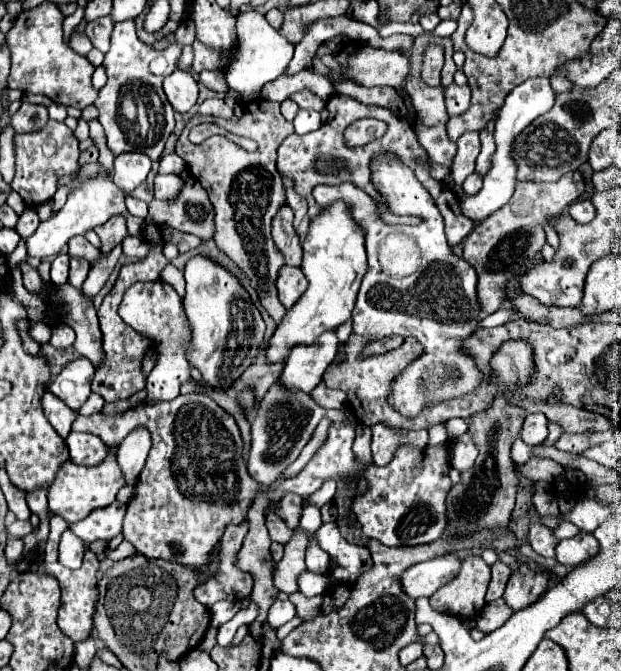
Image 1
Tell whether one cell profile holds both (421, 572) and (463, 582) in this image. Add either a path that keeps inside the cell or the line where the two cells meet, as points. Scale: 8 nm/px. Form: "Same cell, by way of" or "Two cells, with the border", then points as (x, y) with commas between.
Two cells, with the border (429, 596), (432, 596), (446, 583), (452, 582), (452, 579), (458, 575), (463, 561)

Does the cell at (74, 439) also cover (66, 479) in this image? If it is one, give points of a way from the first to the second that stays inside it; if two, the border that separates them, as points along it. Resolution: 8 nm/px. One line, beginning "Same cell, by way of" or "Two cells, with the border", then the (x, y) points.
Two cells, with the border (70, 460), (72, 460), (74, 463), (77, 463), (78, 465), (83, 465), (86, 467), (97, 467), (109, 455), (109, 446)

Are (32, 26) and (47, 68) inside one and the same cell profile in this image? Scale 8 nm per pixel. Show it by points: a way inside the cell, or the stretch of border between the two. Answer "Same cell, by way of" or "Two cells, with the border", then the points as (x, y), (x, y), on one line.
Same cell, by way of (37, 47)

